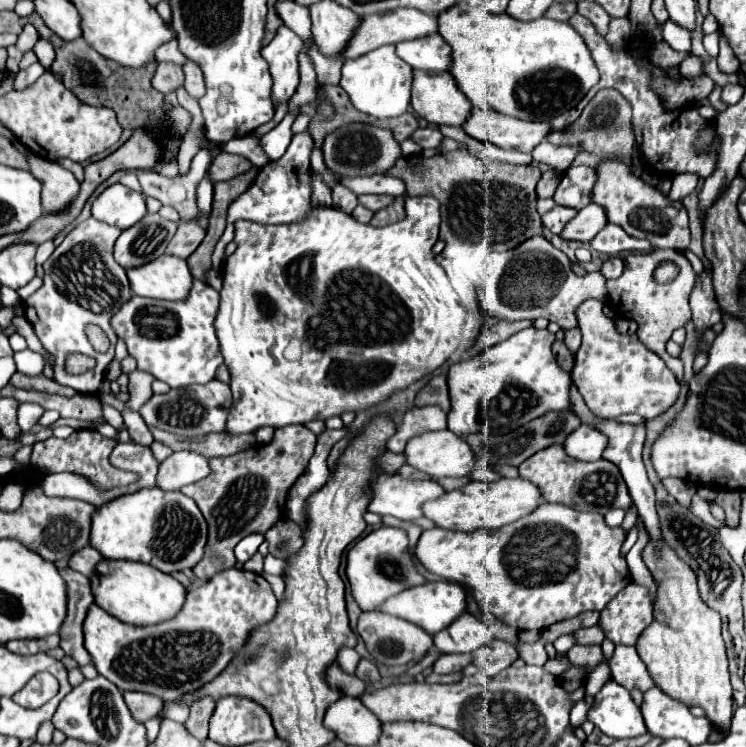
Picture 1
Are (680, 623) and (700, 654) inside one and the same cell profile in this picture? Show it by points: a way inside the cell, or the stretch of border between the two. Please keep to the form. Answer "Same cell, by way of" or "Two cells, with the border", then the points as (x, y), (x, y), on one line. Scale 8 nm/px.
Same cell, by way of (691, 640)

